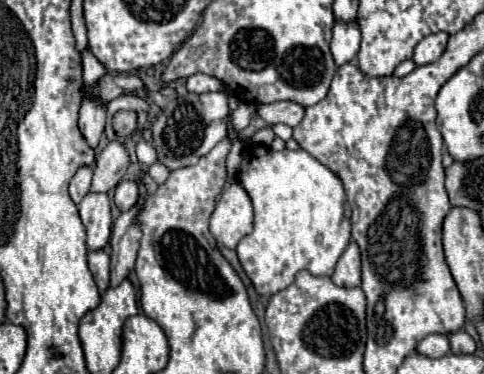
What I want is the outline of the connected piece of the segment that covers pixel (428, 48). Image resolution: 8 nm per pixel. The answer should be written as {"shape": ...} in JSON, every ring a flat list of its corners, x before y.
{"shape":[[446,32,424,36,414,48,414,56,412,56,414,64,416,66,424,66,424,64,436,62,442,56,442,52,444,52,446,42,448,42,448,34]]}

